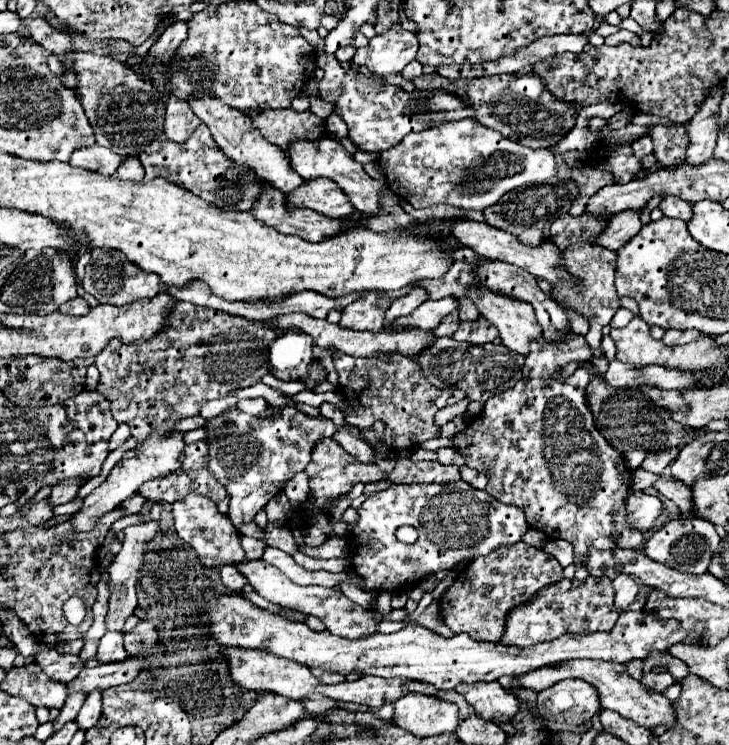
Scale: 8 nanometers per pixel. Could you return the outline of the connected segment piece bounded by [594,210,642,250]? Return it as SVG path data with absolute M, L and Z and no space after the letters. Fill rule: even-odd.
M626 210L618 216L614 216L608 224L608 232L604 232L602 236L594 238L594 244L598 246L608 246L610 250L618 250L622 244L626 244L638 230L642 228L640 222L640 212L634 210Z

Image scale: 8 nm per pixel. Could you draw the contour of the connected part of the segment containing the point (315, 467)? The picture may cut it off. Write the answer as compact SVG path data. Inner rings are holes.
M334 438L322 440L322 444L318 444L318 448L314 448L312 460L306 466L306 472L310 476L310 492L314 496L314 512L322 512L326 500L334 500L338 496L350 492L352 486L358 482L368 484L368 482L386 480L386 474L376 464L364 464L358 458L350 456Z

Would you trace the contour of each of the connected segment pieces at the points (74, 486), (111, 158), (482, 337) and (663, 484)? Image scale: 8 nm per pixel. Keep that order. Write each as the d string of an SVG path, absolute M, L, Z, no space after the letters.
M72 478L72 480L64 480L60 482L58 486L54 486L52 494L50 494L50 500L52 504L66 504L66 502L72 502L76 496L78 496L78 490L80 486L86 484L86 480L78 480L78 478Z
M94 144L94 146L88 146L88 148L76 150L70 156L68 164L80 166L80 168L86 168L86 170L94 170L98 174L110 174L112 176L120 162L122 162L122 158L118 154L114 154L108 148L102 148L102 146Z
M478 316L474 322L460 322L458 330L454 332L454 340L466 340L472 344L486 344L498 336L498 328L490 324L484 316Z
M662 474L662 476L654 482L654 488L656 488L662 496L674 500L674 502L678 504L678 508L680 508L686 516L692 512L692 496L690 496L690 488L688 488L686 484L674 480L674 478L668 476L668 474Z

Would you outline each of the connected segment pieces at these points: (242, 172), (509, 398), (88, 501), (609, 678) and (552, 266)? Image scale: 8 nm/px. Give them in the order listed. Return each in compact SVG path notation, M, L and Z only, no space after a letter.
M206 124L198 126L186 142L154 140L146 148L142 148L140 160L146 168L144 180L154 180L156 176L162 176L164 180L190 190L192 194L222 210L248 212L258 200L262 188L268 188L262 178L258 178L246 164L236 164L218 148Z
M570 336L562 348L558 344L546 344L546 340L538 340L530 344L530 356L524 364L524 376L518 380L510 390L502 392L500 396L492 396L482 414L474 418L474 422L458 432L454 436L454 448L466 458L466 464L470 468L476 468L478 472L488 472L488 494L504 504L514 504L524 510L526 522L530 528L536 528L544 532L546 536L552 536L550 540L568 540L576 554L574 562L582 560L582 552L590 544L594 548L642 548L644 536L638 528L630 526L626 522L626 498L630 494L630 470L626 466L626 460L622 454L618 454L606 438L596 430L592 412L586 408L584 390L590 382L590 374L574 374L564 382L554 380L556 370L566 366L572 360L588 362L592 360L592 350L586 344L584 336Z
M152 434L148 436L144 442L140 442L134 450L126 452L118 462L116 466L112 468L112 472L108 474L108 478L92 492L84 498L84 506L80 512L76 512L72 516L72 524L74 528L94 528L94 524L98 522L100 516L108 514L110 510L114 510L122 500L130 498L144 482L148 480L154 480L154 478L164 478L168 476L170 472L176 472L178 470L178 458L184 450L184 440L182 440L182 434L172 434L172 436L158 436L158 434Z
M570 660L564 664L560 664L560 666L546 666L525 675L516 676L513 678L510 690L527 688L540 692L566 678L586 680L586 682L592 684L592 686L596 688L596 692L600 694L602 708L614 710L614 712L618 712L620 716L630 718L630 720L634 720L634 722L640 724L640 726L656 728L656 726L664 724L664 726L670 728L670 726L674 726L674 722L676 722L676 720L674 720L672 702L670 702L666 696L662 696L662 694L658 694L658 692L646 688L642 682L634 680L634 678L628 674L628 670L626 670L624 664L612 664L612 662L602 660Z
M460 220L454 224L454 236L468 248L472 248L478 256L482 258L490 258L490 260L502 260L502 262L508 262L508 264L514 264L518 268L524 268L526 272L530 272L532 276L536 278L544 278L548 280L550 284L554 282L560 282L560 280L568 280L568 282L576 282L564 268L560 268L560 252L558 252L558 246L552 244L552 242L544 242L536 248L530 248L522 242L516 240L516 236L504 232L504 230L498 230L490 224L480 224L480 222L474 222L474 220Z

